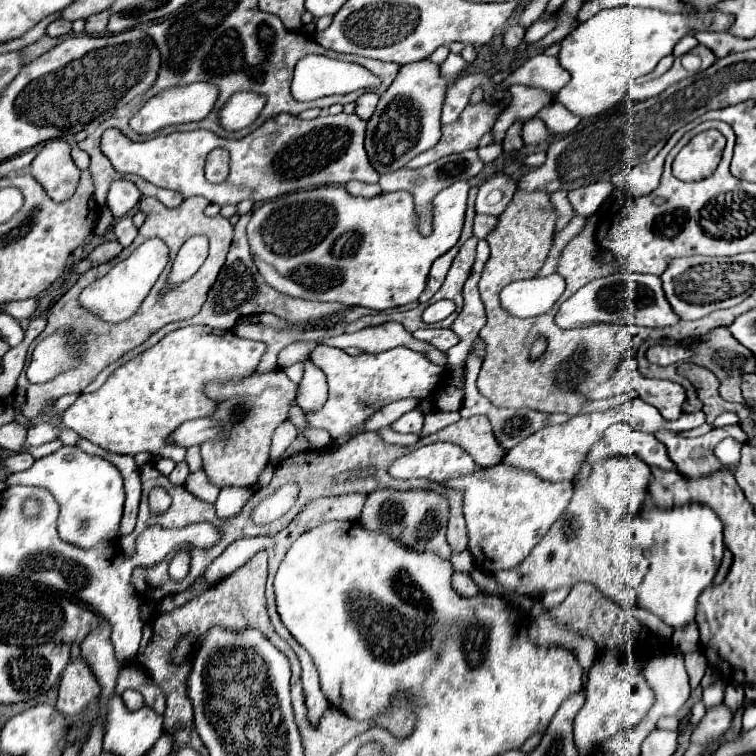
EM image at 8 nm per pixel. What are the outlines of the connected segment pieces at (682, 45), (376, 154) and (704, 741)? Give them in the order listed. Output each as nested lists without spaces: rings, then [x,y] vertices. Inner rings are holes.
[[[684,37],[676,47],[674,47],[674,51],[672,51],[672,55],[674,57],[680,57],[680,55],[684,55],[684,53],[688,53],[692,47],[696,47],[698,45],[698,39],[696,37]]]
[[[430,59],[400,67],[396,79],[384,91],[374,115],[366,123],[366,153],[380,175],[404,167],[410,159],[438,143],[440,109],[450,83],[454,83],[454,79],[444,79],[444,75],[440,75],[440,65]]]
[[[724,703],[708,709],[704,719],[692,731],[690,743],[696,743],[696,745],[710,745],[710,743],[714,743],[718,739],[718,735],[722,735],[728,729],[730,721],[732,721],[732,711]]]

